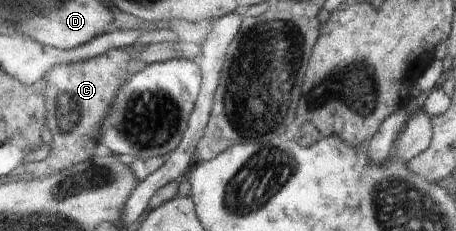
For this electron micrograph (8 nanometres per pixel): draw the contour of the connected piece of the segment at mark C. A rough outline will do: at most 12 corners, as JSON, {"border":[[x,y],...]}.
{"border":[[113,48],[43,77],[53,135],[25,176],[53,175],[93,155],[99,125],[128,77]]}

